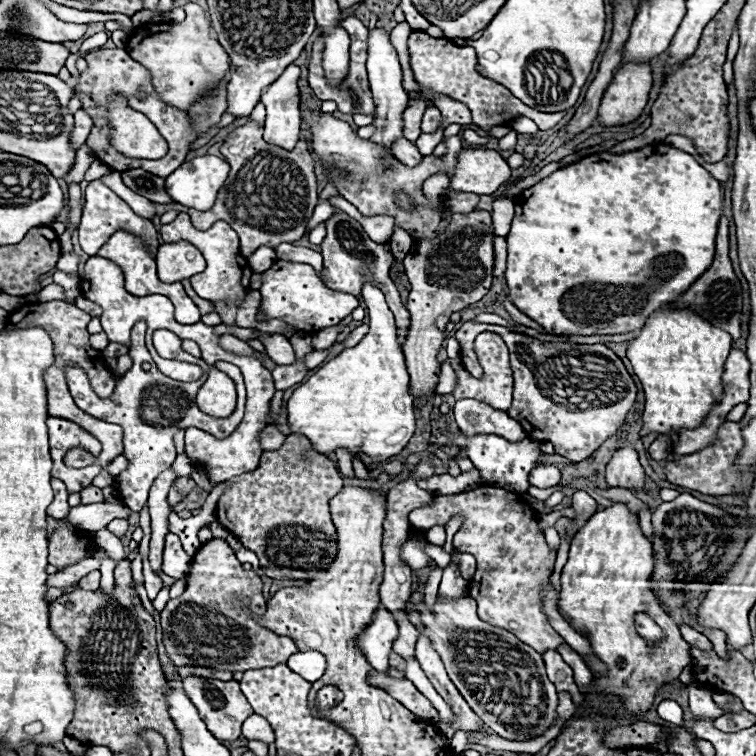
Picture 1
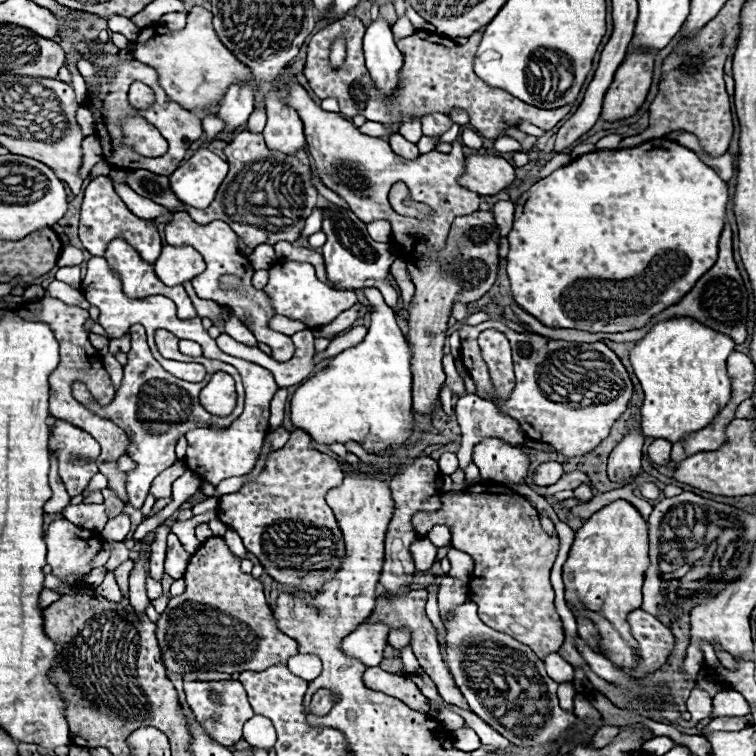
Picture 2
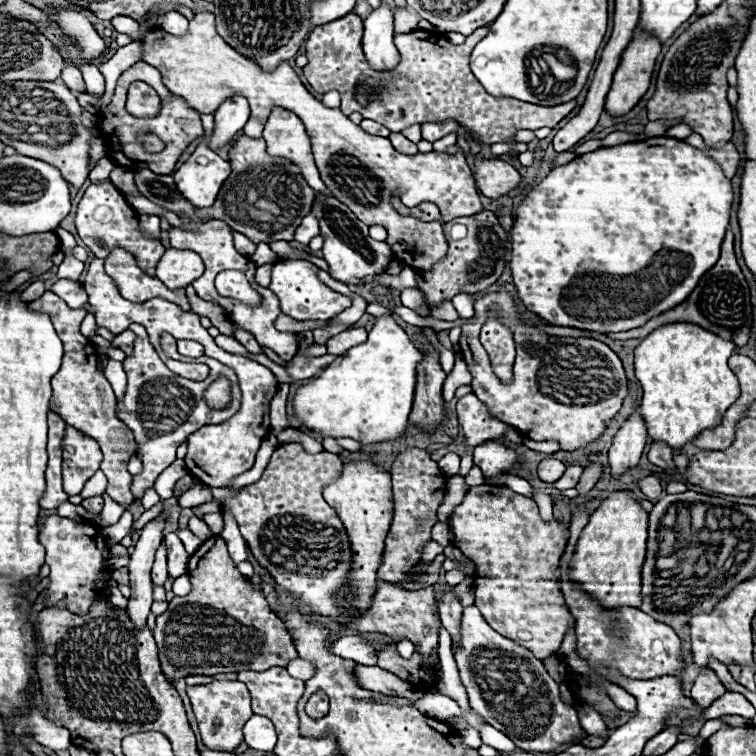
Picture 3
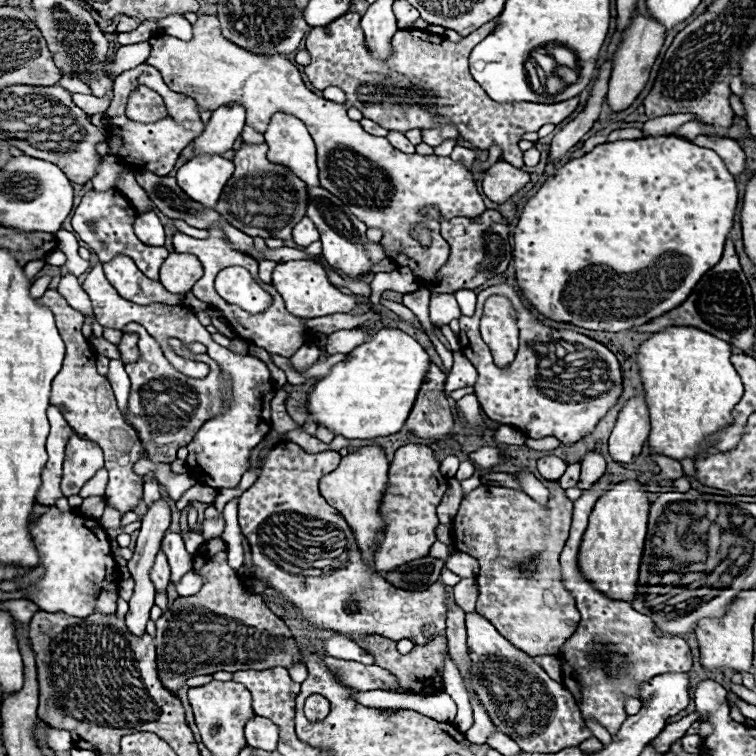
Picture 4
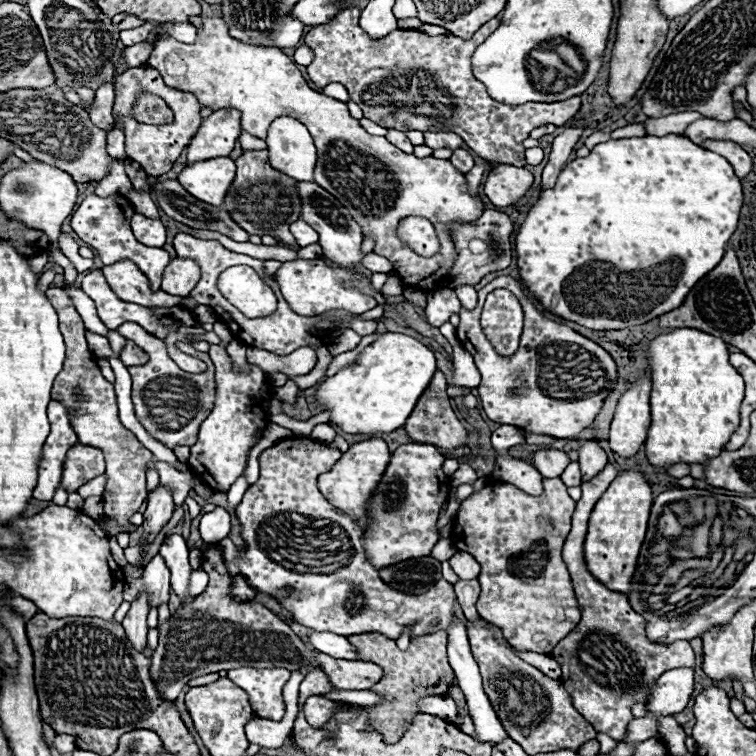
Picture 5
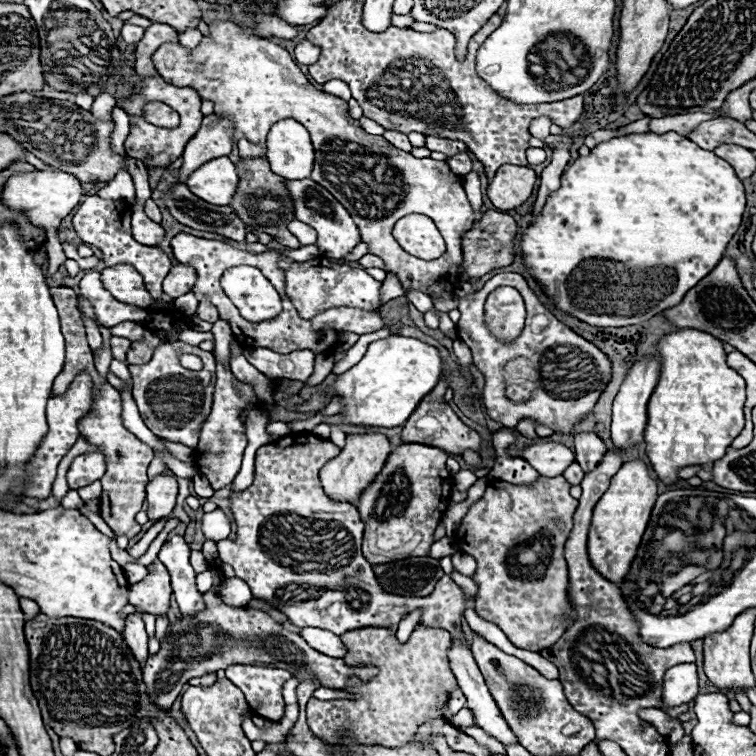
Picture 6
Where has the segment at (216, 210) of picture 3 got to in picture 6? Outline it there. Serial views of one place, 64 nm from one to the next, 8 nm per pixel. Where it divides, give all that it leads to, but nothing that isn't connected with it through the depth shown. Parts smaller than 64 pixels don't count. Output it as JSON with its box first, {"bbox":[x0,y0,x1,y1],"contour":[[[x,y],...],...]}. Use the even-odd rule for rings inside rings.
{"bbox":[230,158,300,248],"contour":[[[266,158],[238,162],[238,176],[240,176],[240,184],[236,188],[236,194],[234,194],[234,200],[230,202],[230,206],[234,206],[234,210],[242,218],[242,222],[270,234],[276,242],[284,244],[286,248],[298,248],[300,246],[298,238],[294,238],[286,230],[286,222],[294,220],[294,208],[292,208],[292,198],[284,186],[284,178],[278,178],[270,170]]]}

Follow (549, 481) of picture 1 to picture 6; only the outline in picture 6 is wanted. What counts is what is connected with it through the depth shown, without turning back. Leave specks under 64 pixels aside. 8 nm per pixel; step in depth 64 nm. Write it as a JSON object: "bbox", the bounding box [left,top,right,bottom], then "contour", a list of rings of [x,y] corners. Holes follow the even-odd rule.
{"bbox":[520,442,574,476],"contour":[[[534,442],[520,456],[542,476],[560,476],[574,462],[574,452],[560,442]]]}

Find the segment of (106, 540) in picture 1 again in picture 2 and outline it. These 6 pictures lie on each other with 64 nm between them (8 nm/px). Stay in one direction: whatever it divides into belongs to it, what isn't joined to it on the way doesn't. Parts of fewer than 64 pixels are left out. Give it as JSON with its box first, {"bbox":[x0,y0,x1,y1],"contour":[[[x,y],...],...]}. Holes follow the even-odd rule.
{"bbox":[106,542,130,570],"contour":[[[106,542],[106,544],[112,546],[112,556],[110,556],[110,560],[106,562],[106,568],[108,568],[108,570],[116,570],[122,562],[130,560],[130,558],[128,558],[128,552],[130,552],[130,550],[124,546],[124,542]]]}

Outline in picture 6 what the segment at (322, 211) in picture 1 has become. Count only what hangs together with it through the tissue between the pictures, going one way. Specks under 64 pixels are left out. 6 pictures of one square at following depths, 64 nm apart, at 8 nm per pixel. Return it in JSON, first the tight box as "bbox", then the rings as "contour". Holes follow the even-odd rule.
{"bbox":[288,220,316,246],"contour":[[[292,220],[288,222],[288,230],[300,240],[302,246],[310,246],[310,244],[316,244],[316,230],[312,226],[306,226],[304,222],[298,222],[298,220]]]}

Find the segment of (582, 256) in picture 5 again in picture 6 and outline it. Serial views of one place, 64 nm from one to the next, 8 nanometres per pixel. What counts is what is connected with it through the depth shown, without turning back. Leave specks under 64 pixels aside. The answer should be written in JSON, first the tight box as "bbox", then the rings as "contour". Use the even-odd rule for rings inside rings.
{"bbox":[520,132,746,328],"contour":[[[676,132],[630,134],[630,136],[620,136],[620,138],[612,138],[608,142],[598,144],[596,148],[590,150],[588,156],[580,156],[562,174],[562,186],[556,190],[556,194],[548,196],[542,216],[522,232],[520,248],[522,248],[524,264],[526,264],[528,272],[544,288],[546,296],[550,300],[554,300],[554,304],[560,310],[576,316],[582,322],[588,322],[590,326],[602,326],[602,328],[632,326],[632,324],[650,320],[658,312],[682,302],[686,290],[690,290],[690,286],[696,286],[706,274],[710,274],[710,270],[714,270],[714,266],[722,260],[722,254],[724,254],[728,242],[740,228],[744,206],[746,206],[746,196],[744,196],[742,182],[734,174],[732,166],[726,160],[718,158],[714,152],[702,150],[700,146],[696,146],[694,142],[690,142],[688,138],[684,138]]]}

